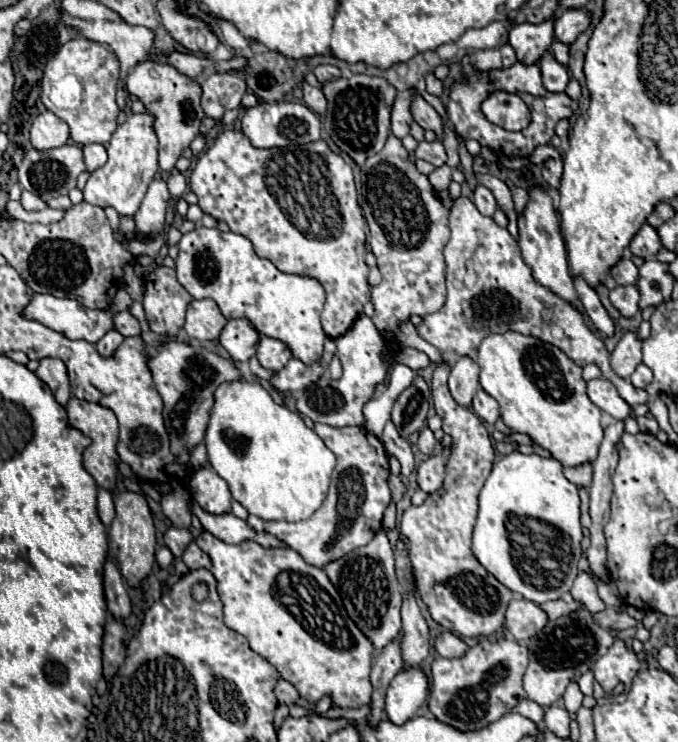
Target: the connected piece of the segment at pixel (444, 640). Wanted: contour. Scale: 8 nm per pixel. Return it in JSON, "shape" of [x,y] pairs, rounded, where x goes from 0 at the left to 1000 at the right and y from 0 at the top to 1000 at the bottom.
{"shape":[[[664,850],[649,853],[640,872],[652,885],[681,885],[687,880],[687,875],[690,875],[690,869],[676,856],[670,856]]]}

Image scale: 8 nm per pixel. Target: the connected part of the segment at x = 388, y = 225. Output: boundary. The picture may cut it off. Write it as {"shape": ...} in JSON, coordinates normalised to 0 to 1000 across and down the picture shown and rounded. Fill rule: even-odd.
{"shape":[[[572,182],[566,201],[546,212],[534,228],[540,236],[540,260],[531,279],[546,306],[546,336],[558,349],[563,368],[560,384],[549,387],[552,438],[569,460],[581,460],[581,443],[605,425],[640,422],[655,411],[655,346],[652,336],[664,322],[661,282],[649,274],[631,239],[617,233],[602,214],[593,190]]]}

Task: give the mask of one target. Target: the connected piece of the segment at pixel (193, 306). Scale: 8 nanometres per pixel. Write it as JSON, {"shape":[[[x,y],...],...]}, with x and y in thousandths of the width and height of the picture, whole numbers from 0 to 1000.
{"shape":[[[295,403],[277,411],[271,446],[277,449],[280,457],[319,460],[330,438],[333,438],[333,427],[324,422],[322,411],[313,403]]]}

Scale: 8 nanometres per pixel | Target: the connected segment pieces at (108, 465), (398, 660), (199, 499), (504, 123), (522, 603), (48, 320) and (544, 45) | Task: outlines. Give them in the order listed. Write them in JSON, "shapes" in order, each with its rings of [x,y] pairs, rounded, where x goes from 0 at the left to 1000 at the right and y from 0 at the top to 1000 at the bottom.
{"shapes":[[[[106,535],[97,546],[100,554],[100,570],[103,575],[121,581],[127,589],[136,592],[136,597],[124,605],[124,629],[127,635],[139,643],[139,648],[147,656],[168,656],[171,651],[171,637],[174,637],[174,611],[171,611],[171,594],[174,594],[174,565],[168,559],[165,551],[145,546],[145,543],[133,543],[133,540],[121,540]]],[[[587,861],[578,864],[563,880],[555,880],[546,918],[549,918],[549,947],[546,947],[546,964],[540,966],[540,977],[558,977],[558,972],[566,969],[566,937],[578,918],[578,912],[593,902],[593,885],[590,885],[590,869]]],[[[313,629],[292,632],[280,646],[283,673],[307,691],[324,694],[339,691],[339,675],[342,667],[336,662],[336,654]]],[[[740,120],[723,125],[708,139],[708,147],[723,166],[737,168],[746,177],[770,177],[782,166],[779,142],[764,128],[746,125]]],[[[758,805],[746,821],[743,845],[752,856],[758,856],[758,861],[770,864],[796,853],[805,837],[805,826],[791,813],[776,810],[770,805]]],[[[50,395],[44,411],[35,416],[35,425],[41,430],[53,430],[62,438],[97,451],[100,457],[124,457],[130,462],[145,462],[156,451],[156,443],[168,443],[168,427],[162,419],[127,416],[121,408],[115,408],[109,403],[86,403],[80,398]]],[[[805,26],[794,34],[788,31],[761,31],[752,39],[749,58],[758,63],[767,85],[791,85],[802,69],[811,66],[817,55],[817,26]]]]}

